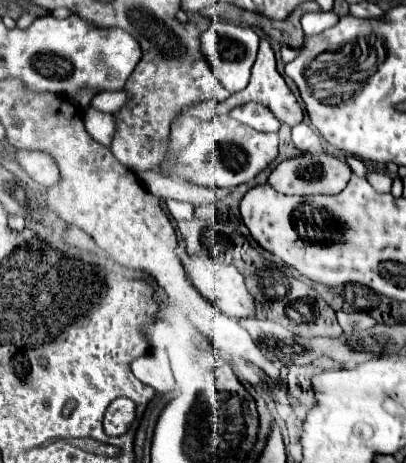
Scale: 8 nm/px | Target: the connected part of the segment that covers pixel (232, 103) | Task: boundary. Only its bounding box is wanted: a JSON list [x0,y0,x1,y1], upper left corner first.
[216,39,304,125]

